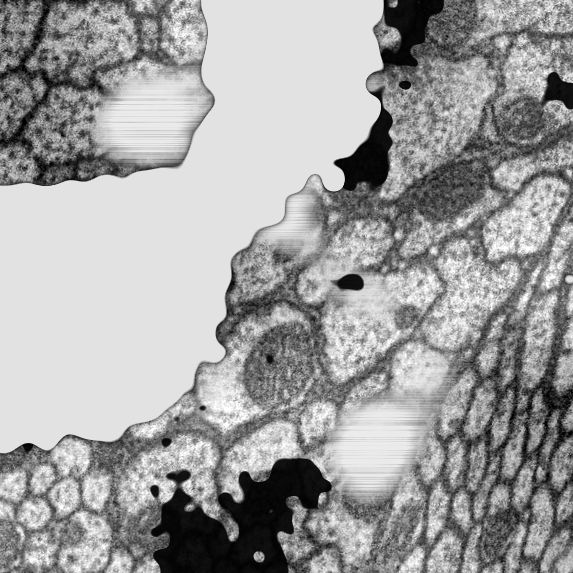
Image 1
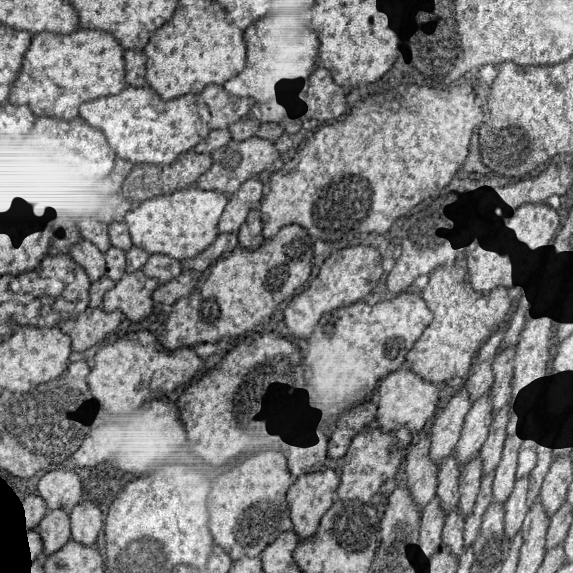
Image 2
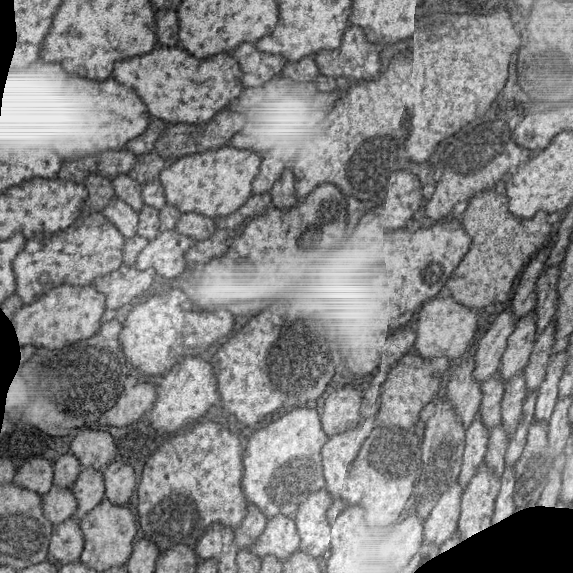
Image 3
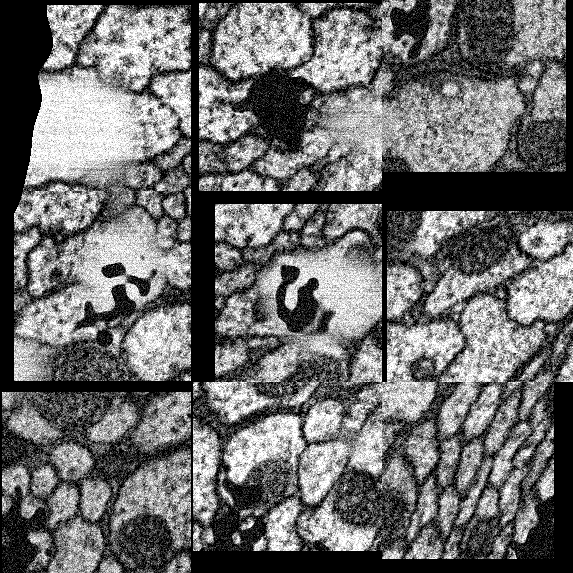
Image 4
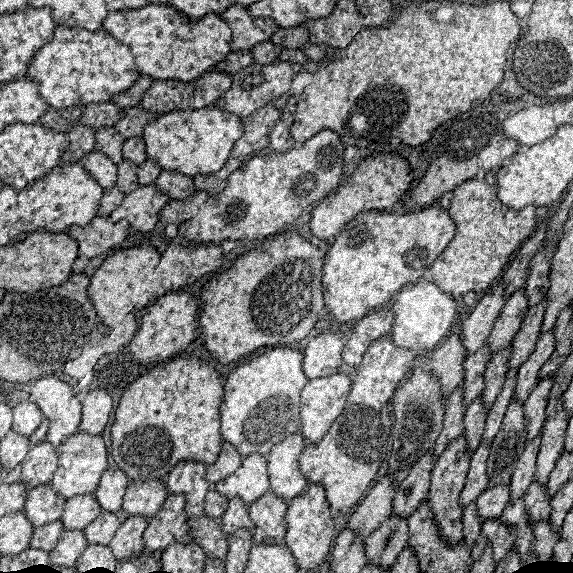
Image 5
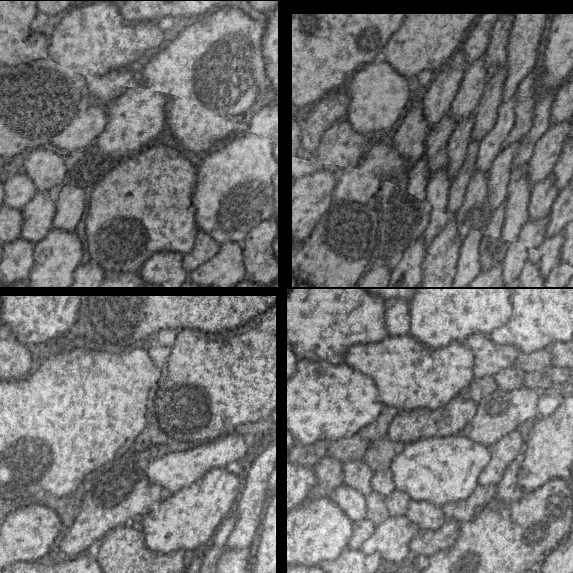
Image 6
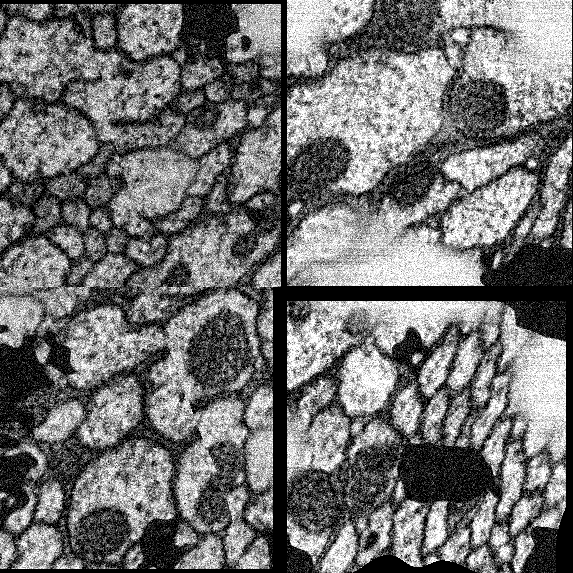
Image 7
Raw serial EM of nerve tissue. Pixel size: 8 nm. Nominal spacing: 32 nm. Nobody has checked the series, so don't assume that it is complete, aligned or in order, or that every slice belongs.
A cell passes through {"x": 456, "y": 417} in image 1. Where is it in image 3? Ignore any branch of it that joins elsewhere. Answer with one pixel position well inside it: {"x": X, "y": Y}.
{"x": 488, "y": 355}

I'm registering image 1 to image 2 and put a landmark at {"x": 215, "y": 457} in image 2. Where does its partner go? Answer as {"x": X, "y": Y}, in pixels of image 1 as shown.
{"x": 225, "y": 427}

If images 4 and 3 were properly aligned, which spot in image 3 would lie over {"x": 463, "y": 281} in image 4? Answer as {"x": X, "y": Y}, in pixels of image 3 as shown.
{"x": 460, "y": 183}

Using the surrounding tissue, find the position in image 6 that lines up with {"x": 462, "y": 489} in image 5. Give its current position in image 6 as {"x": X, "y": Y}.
{"x": 453, "y": 279}

